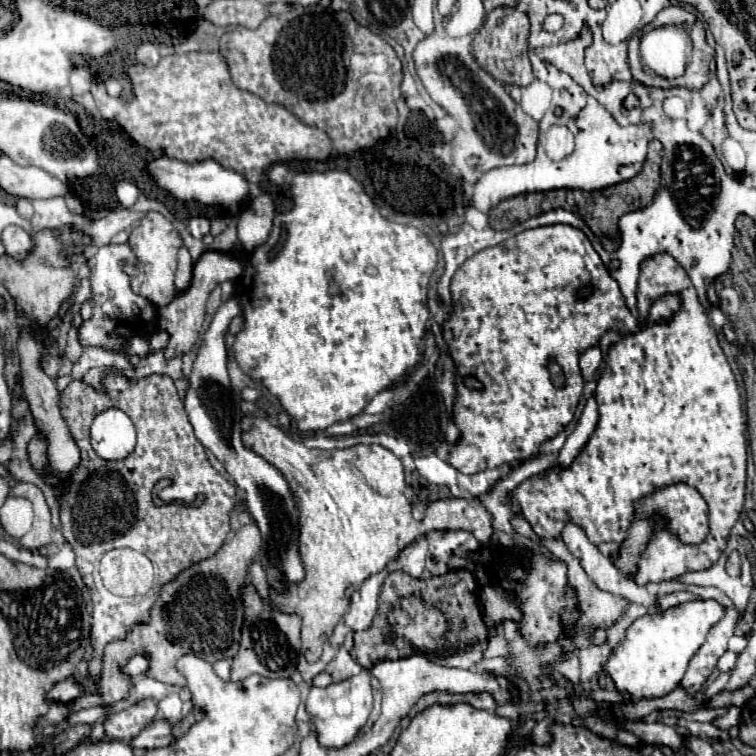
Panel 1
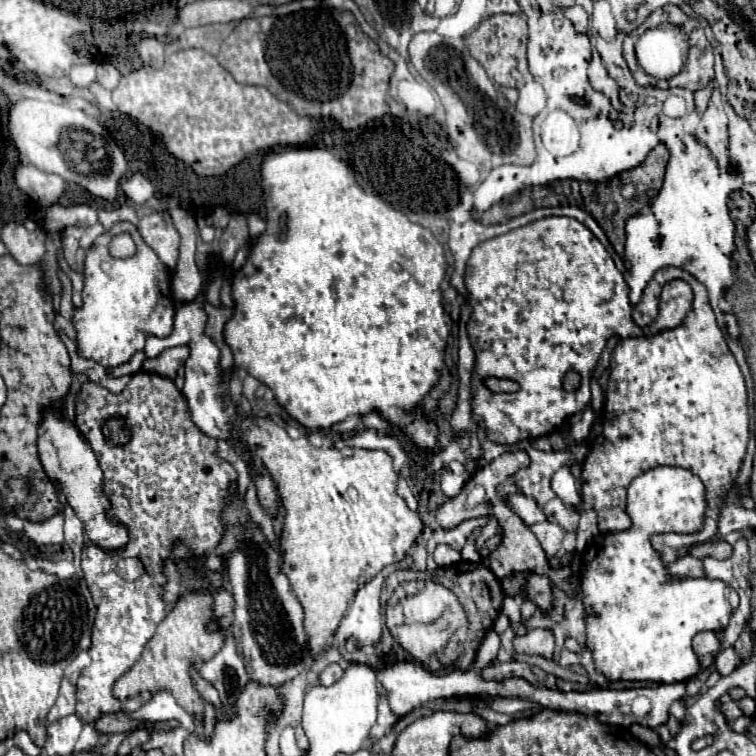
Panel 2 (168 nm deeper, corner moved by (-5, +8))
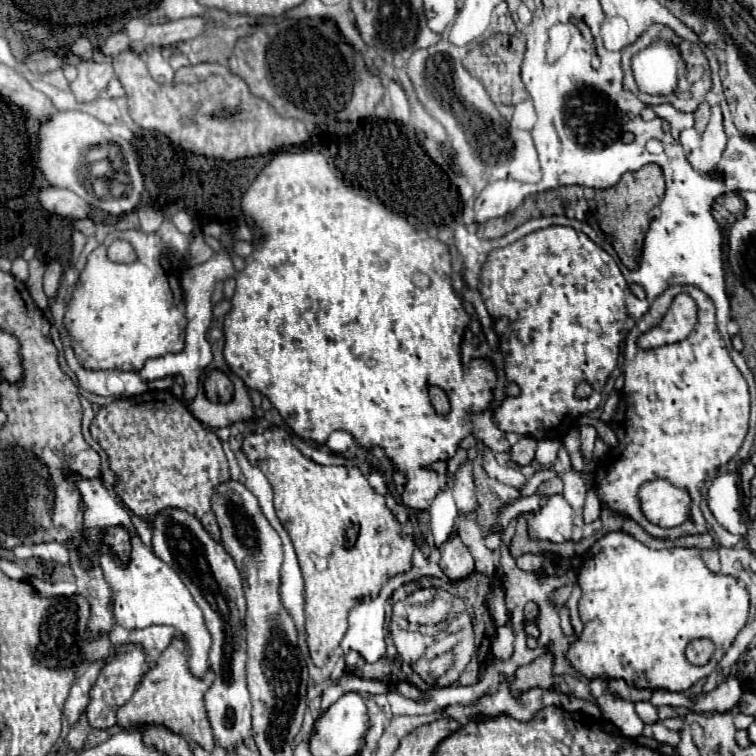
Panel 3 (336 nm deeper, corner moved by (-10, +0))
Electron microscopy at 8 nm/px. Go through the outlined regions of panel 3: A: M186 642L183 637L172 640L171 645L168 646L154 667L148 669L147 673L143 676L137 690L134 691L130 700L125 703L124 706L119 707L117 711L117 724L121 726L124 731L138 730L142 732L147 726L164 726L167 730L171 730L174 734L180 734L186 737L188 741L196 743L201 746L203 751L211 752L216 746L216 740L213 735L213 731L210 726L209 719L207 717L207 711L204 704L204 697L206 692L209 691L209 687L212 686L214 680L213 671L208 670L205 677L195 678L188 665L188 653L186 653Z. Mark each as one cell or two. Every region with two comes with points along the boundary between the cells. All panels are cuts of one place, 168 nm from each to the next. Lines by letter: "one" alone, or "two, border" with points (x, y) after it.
A: one

